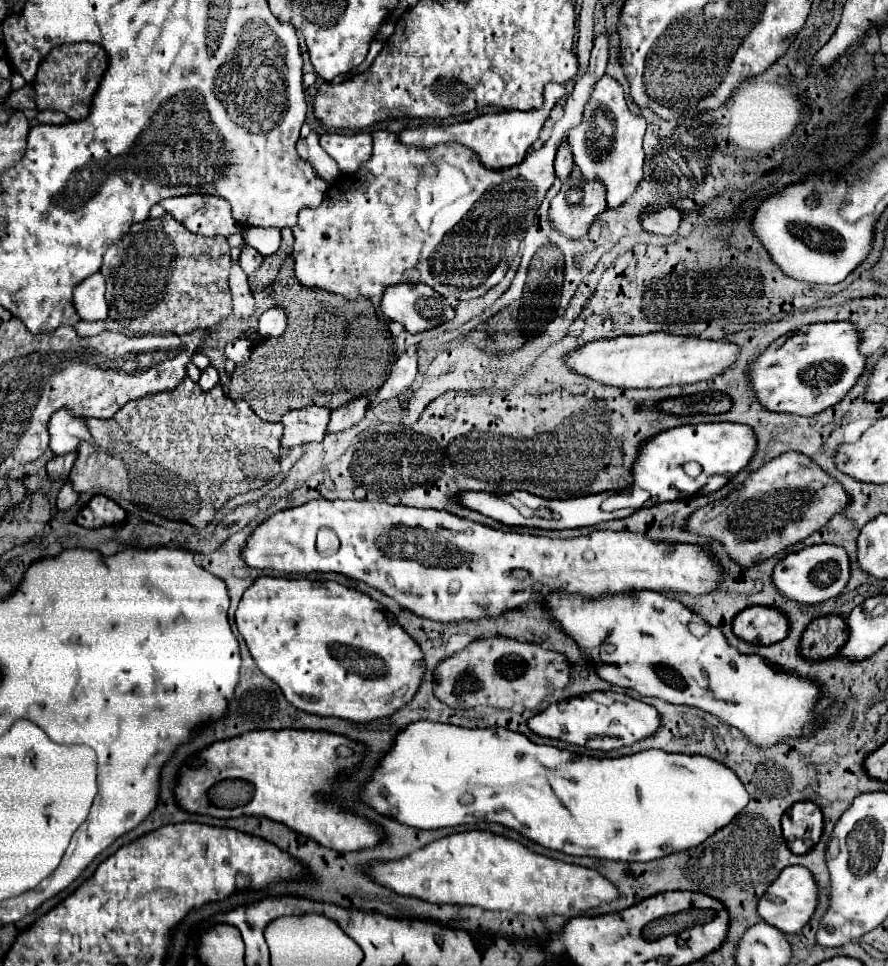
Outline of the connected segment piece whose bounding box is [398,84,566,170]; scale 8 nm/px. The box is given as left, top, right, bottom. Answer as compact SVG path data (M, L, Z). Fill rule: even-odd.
M548 84L546 92L544 92L544 106L540 110L530 110L530 112L508 110L508 112L500 112L500 114L484 114L470 122L460 122L460 124L450 124L450 126L408 128L408 130L400 132L398 138L406 146L416 146L422 150L428 150L428 148L434 148L438 144L446 144L446 142L458 142L458 144L470 148L480 158L480 164L484 168L488 168L488 170L510 168L524 160L530 146L538 140L540 130L550 116L550 110L564 94L566 94L566 90L562 84Z

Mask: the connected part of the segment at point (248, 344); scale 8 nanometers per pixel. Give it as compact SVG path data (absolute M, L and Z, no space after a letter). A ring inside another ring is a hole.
M238 338L226 346L226 358L236 364L246 362L250 358L250 354L252 354L252 340L248 340L248 338Z

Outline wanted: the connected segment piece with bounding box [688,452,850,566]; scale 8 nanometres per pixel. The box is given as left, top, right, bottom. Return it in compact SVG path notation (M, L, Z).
M786 452L786 454L770 460L768 464L764 464L752 476L748 476L748 480L738 490L734 490L730 496L726 496L724 500L712 502L712 504L696 510L688 518L688 530L720 540L736 562L740 562L742 566L752 566L752 564L772 558L778 552L786 550L788 546L794 546L794 544L802 542L804 538L812 536L816 530L826 526L836 514L842 514L844 508L848 506L848 502L850 502L850 498L848 498L848 492L844 490L844 486L840 482L836 482L828 472L824 472L818 464L814 464L814 460L810 460L802 452Z

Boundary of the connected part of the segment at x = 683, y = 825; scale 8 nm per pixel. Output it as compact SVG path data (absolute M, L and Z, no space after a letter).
M420 720L418 724L410 724L396 736L396 742L392 750L382 758L380 766L374 772L374 778L366 784L362 798L366 804L374 806L380 814L388 814L396 818L402 824L408 824L412 828L424 828L424 830L436 830L436 828L448 828L448 826L462 826L468 824L470 818L474 816L492 816L494 822L498 822L504 828L516 830L518 834L530 838L532 842L564 852L570 856L592 856L592 858L604 858L604 860L624 860L624 862L648 862L648 860L658 860L664 856L670 856L674 852L684 852L688 848L700 846L708 836L718 832L720 828L728 826L746 806L748 806L748 792L740 778L726 768L724 764L706 758L706 756L688 756L688 754L668 754L662 750L646 750L638 752L632 756L622 756L622 758L592 758L592 756L578 756L570 750L560 750L554 746L542 746L530 742L524 734L504 730L504 728L460 728L460 726L450 726L450 724L438 724L438 722L428 722Z

